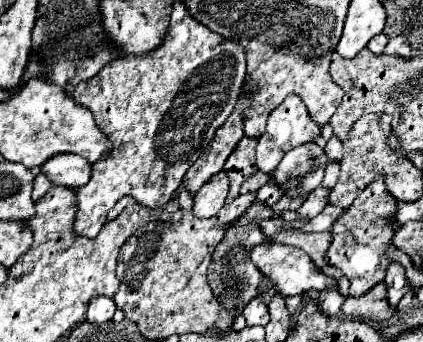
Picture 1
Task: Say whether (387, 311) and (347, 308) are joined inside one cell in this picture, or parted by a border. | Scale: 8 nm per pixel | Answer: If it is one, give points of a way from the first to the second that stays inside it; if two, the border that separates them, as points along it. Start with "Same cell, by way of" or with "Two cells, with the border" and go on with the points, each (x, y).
Same cell, by way of (367, 305)

